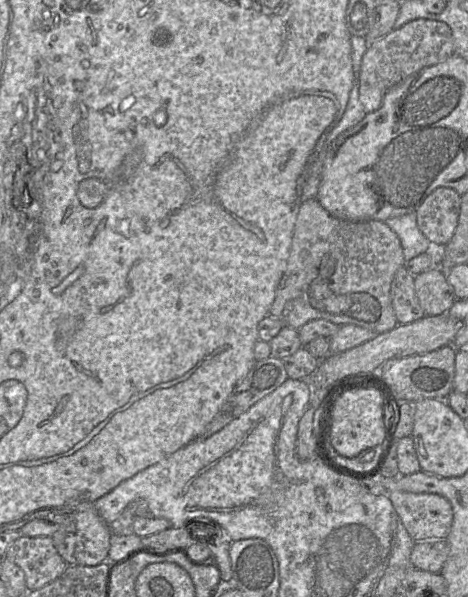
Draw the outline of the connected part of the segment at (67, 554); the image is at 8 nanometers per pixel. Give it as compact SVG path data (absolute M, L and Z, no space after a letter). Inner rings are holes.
M92 506L68 514L60 529L52 536L54 545L68 566L97 566L108 561L111 529Z

